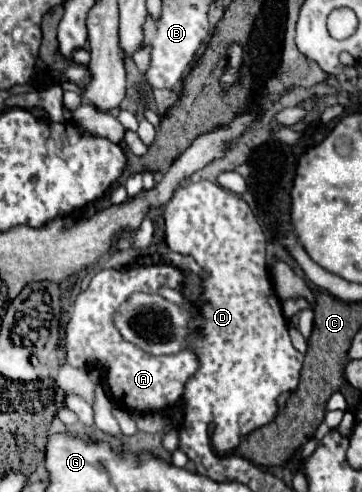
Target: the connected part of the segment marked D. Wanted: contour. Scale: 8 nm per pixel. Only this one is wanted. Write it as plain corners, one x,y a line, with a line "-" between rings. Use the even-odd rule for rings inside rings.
200,180
180,186
170,202
164,206
164,220
166,220
166,244
172,252
190,254
194,260
210,272
210,276
204,280
204,296
200,298
200,312
194,316
190,312
180,310
176,304
170,304
160,294
132,294
114,316
114,324
120,330
120,334
140,346
142,350
150,354
174,354
186,342
190,342
192,350
200,358
198,372
188,380
183,399
186,403
184,422
186,418
210,418
213,421
214,431
210,435
208,428
206,434
210,436
212,446
218,454
230,454
238,446
238,442
252,432
254,428
260,428
274,420
276,416
276,398
282,392
292,392
298,386
300,368
304,356
296,352
296,348
290,342
288,336
288,324
282,314
282,302
278,300
268,270
266,270
266,238
264,232
252,212
252,208
244,202
242,196
224,190
216,182
-
150,322
162,322
166,336
156,334
144,334
146,324
-
188,326
194,326
196,332
188,334

